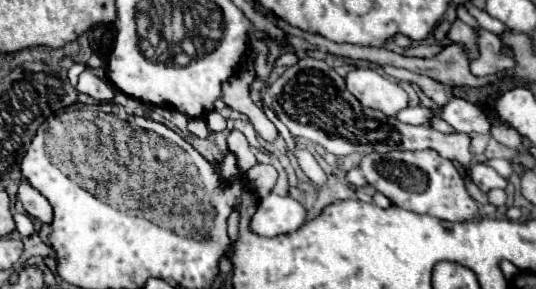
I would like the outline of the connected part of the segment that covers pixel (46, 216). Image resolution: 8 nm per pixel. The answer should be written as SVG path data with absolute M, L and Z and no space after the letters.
M22 180L20 190L18 190L18 198L24 204L24 210L32 216L38 218L40 222L52 222L52 208L48 204L48 200L28 184L28 180Z

